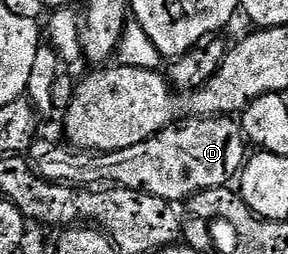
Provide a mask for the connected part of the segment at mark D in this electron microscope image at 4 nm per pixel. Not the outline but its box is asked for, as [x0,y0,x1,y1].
[30,115,246,203]

